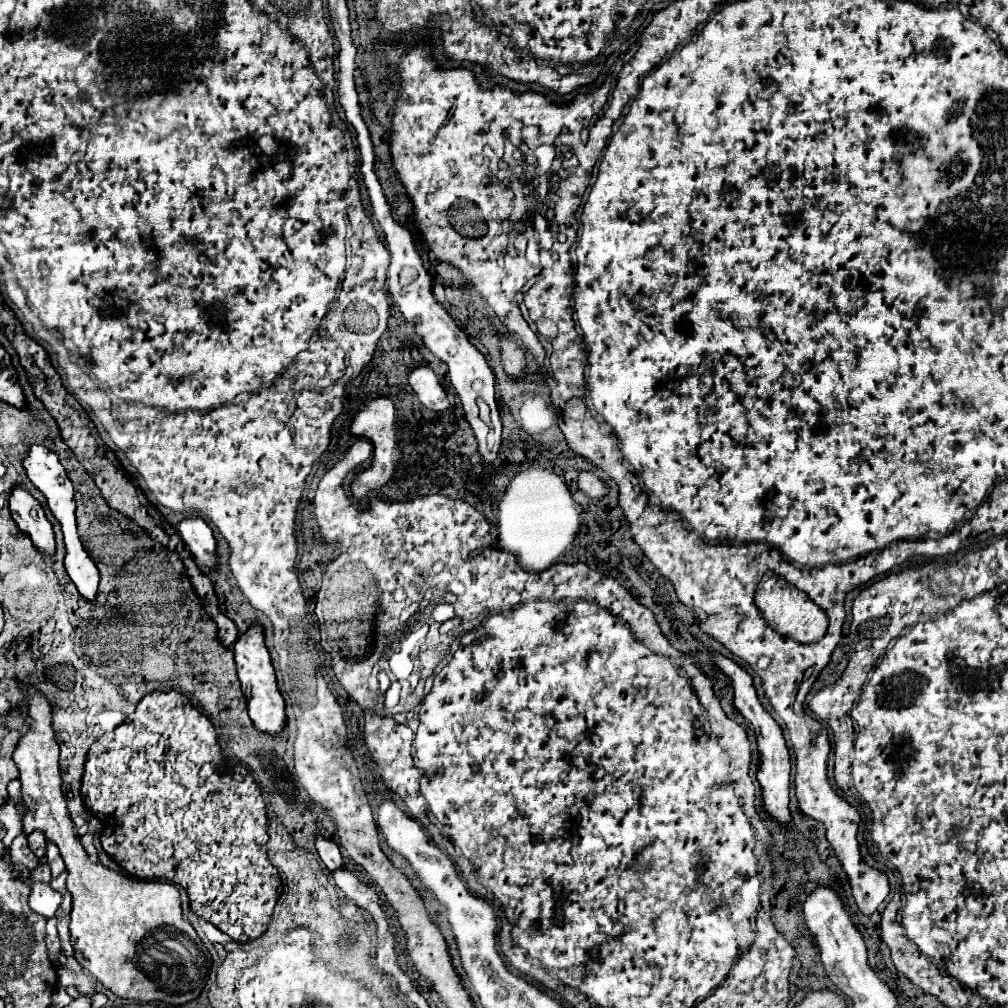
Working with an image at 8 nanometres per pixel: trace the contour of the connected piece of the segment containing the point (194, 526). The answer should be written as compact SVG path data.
M186 517L174 525L180 539L192 553L196 563L218 567L218 559L214 555L216 551L216 539L212 535L212 529L200 519L200 517Z

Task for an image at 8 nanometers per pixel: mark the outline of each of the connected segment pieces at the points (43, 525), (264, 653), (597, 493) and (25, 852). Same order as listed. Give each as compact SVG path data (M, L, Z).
M20 487L12 489L10 513L12 513L12 519L16 521L18 529L22 533L30 535L34 547L40 553L44 553L44 555L54 555L56 553L52 525L46 519L42 505L28 491L24 491Z
M254 625L244 635L240 635L234 645L234 653L236 653L236 667L238 667L242 691L248 699L248 715L254 727L264 735L278 737L286 729L286 711L284 711L284 699L276 687L276 675L270 663L270 653L264 645L262 627Z
M580 473L578 485L580 485L580 489L582 489L588 497L592 497L592 499L600 499L600 497L604 497L604 495L608 493L606 485L604 485L596 475L592 475L592 473Z
M18 835L12 845L10 845L10 857L16 861L16 863L22 863L26 865L28 869L34 869L40 861L32 855L32 851L28 849L28 843L26 843L26 835Z

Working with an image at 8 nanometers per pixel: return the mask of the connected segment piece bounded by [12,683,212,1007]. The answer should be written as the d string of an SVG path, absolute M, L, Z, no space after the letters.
M20 683L20 689L24 691L26 717L30 719L30 723L28 723L28 731L20 737L12 757L20 771L20 783L22 783L20 793L22 793L22 803L26 807L24 833L28 835L30 831L36 831L36 829L42 831L48 841L56 843L66 863L66 871L68 871L66 887L72 895L70 937L72 937L76 961L90 975L94 975L108 991L112 991L114 995L122 999L166 1003L174 1007L194 1001L202 993L204 983L208 981L212 959L202 939L190 925L190 921L184 919L182 915L178 887L166 881L142 881L126 873L118 873L110 867L104 867L102 863L92 863L88 859L88 853L82 847L82 837L76 833L76 825L68 813L66 797L62 793L62 777L58 767L60 749L58 749L56 731L52 729L52 703L46 699L46 695L42 695L36 687L28 683Z

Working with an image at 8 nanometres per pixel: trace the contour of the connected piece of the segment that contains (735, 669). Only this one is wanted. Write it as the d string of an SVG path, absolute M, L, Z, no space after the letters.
M708 651L710 661L732 681L732 689L734 689L734 707L740 711L740 715L744 719L748 719L754 727L756 733L756 741L758 741L758 753L760 753L760 771L758 771L758 783L762 785L762 797L764 797L764 809L766 813L770 813L778 823L786 825L790 819L790 811L788 811L788 783L790 783L790 757L788 757L788 747L784 743L782 731L778 727L778 723L770 717L770 713L760 705L758 697L756 697L756 689L752 687L752 677L738 667L732 659L716 653L716 651Z

